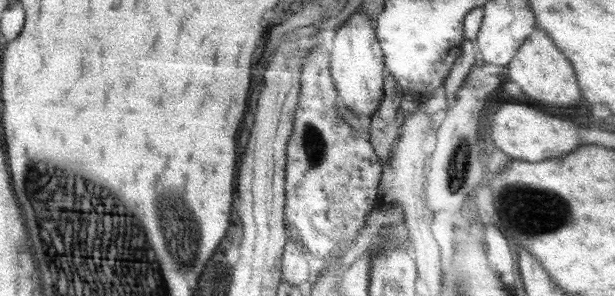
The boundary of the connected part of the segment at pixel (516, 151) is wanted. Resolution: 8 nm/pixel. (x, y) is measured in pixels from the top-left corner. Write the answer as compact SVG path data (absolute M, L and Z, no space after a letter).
M501 104L497 112L491 118L491 138L501 152L511 156L513 160L527 160L527 162L541 162L547 158L557 158L573 152L579 148L583 142L579 138L579 128L581 124L575 124L567 118L557 118L549 116L545 112L539 112L531 106L525 104Z

